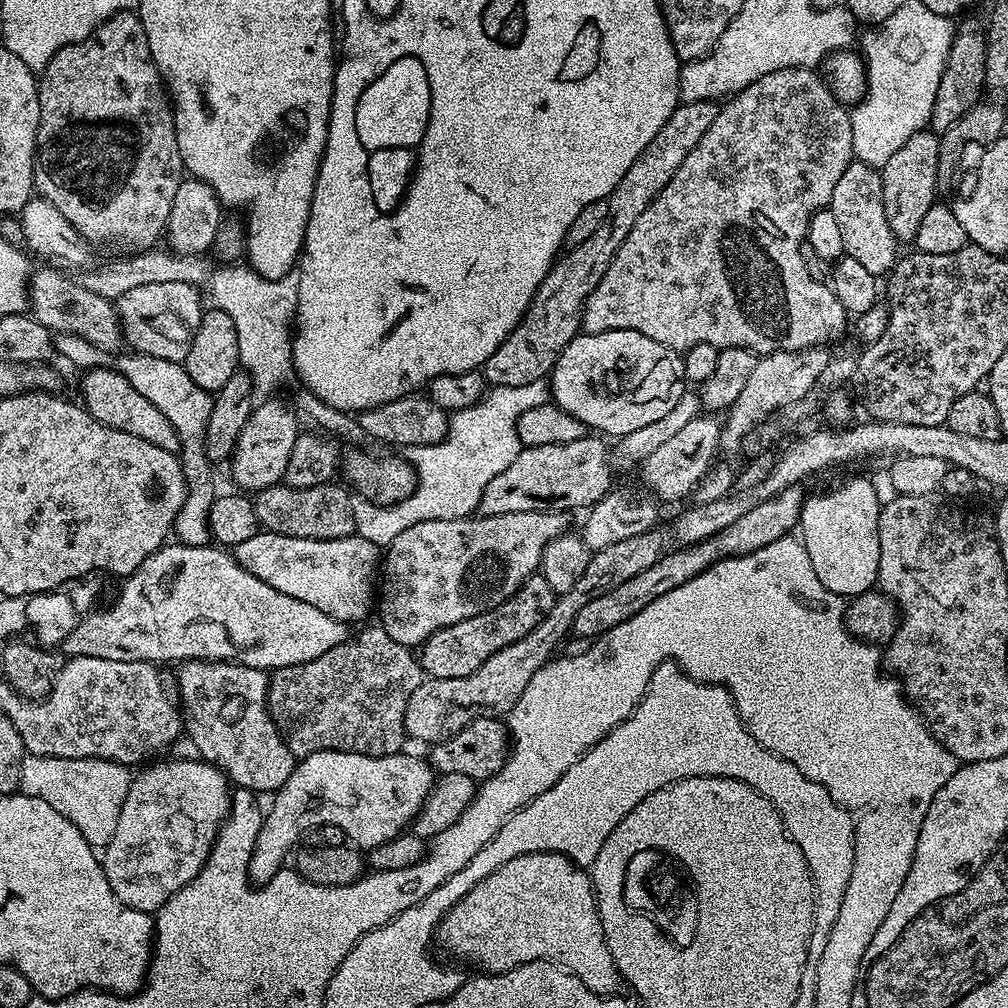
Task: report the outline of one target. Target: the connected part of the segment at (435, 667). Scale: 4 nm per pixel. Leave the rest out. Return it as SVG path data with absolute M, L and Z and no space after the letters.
M543 574L532 576L506 602L494 606L494 610L486 610L482 614L474 614L474 618L466 618L462 622L454 622L450 626L440 628L418 648L418 659L423 671L431 679L462 678L466 674L474 674L486 658L498 654L510 642L518 642L534 630L550 614L556 605L557 593L550 590L550 582L546 582Z

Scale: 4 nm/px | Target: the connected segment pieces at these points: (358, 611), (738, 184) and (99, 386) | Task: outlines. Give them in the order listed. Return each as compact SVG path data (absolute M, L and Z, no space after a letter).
M258 530L254 537L236 544L233 547L232 555L248 573L254 574L267 585L274 586L280 593L316 606L318 610L330 614L336 620L354 624L367 616L371 606L373 609L376 598L374 582L378 568L378 552L380 552L379 545L358 535L330 540L302 539L291 538L289 535L277 532Z
M811 67L774 70L774 74L758 78L758 82L737 92L721 107L710 130L706 130L706 134L698 138L694 150L686 154L686 162L678 166L678 174L674 174L674 178L666 182L654 202L650 202L650 206L642 210L642 215L638 222L634 222L630 234L626 234L626 242L618 246L606 274L602 274L602 282L598 282L598 286L594 286L594 290L586 298L582 321L584 332L602 334L610 330L638 330L638 334L646 334L646 338L654 338L654 342L662 342L662 346L681 354L690 346L698 346L698 342L706 342L718 349L745 348L760 356L771 352L818 348L827 345L827 340L836 340L843 334L844 327L848 328L850 324L849 313L845 312L842 302L838 302L831 287L825 281L823 284L823 279L812 276L806 262L802 262L799 247L808 239L810 218L819 208L831 205L834 186L838 186L842 170L853 163L852 118L849 109L837 102L823 79L817 73L815 76L812 71Z
M115 367L90 368L83 373L83 376L79 399L95 420L114 430L146 438L146 442L154 442L154 446L158 446L161 450L179 453L178 430L170 424L170 418L166 418L166 414L162 414L158 406L153 406L149 400L142 398L142 394L138 394L138 390L134 390L134 386L130 386L130 382L126 382L126 378L122 378L122 374L117 372Z

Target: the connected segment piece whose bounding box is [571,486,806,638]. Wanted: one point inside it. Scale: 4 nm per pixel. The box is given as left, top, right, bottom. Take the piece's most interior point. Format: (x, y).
(777, 517)

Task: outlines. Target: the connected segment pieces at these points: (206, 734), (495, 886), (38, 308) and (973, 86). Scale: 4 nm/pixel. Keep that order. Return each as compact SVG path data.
M186 660L176 669L178 669L176 672L176 688L180 691L180 700L178 696L178 704L182 709L182 724L186 729L186 736L193 740L194 745L197 746L197 750L200 751L201 757L203 757L207 763L216 765L236 788L244 788L247 792L254 792L257 794L263 794L263 792L275 794L279 792L280 787L286 782L286 778L290 778L290 774L296 769L298 760L297 757L292 755L292 752L284 743L284 739L280 735L268 711L269 673L263 668L251 668L245 664L237 664L226 660Z
M531 852L522 854L518 858L512 858L506 862L506 866L500 866L490 874L490 878L484 878L466 894L463 900L459 900L449 912L444 915L438 929L438 944L441 944L452 956L457 956L460 960L465 960L468 964L477 964L479 971L484 974L494 972L509 972L511 968L516 968L520 964L530 964L533 962L551 962L569 972L573 972L584 985L590 990L594 990L599 996L611 996L617 991L616 987L621 987L622 981L618 970L614 966L614 960L610 958L610 952L606 950L606 938L602 934L602 922L596 909L596 892L592 889L591 875L581 865L576 864L570 858L566 858L557 852Z
M44 266L38 271L36 269L30 278L30 299L29 309L30 314L35 318L40 325L44 325L49 331L59 334L62 332L78 334L86 338L90 343L97 345L99 348L107 352L115 351L116 347L121 347L122 344L122 326L119 322L119 316L116 313L115 305L105 299L104 296L94 294L93 291L86 290L85 287L80 285L77 279L70 279L58 272L52 266Z
M976 20L959 21L956 37L952 39L950 54L946 58L946 66L942 70L942 78L938 82L938 94L934 94L934 110L930 121L931 131L939 134L950 130L966 110L981 103L985 95L984 79L986 78L986 39L985 29Z

